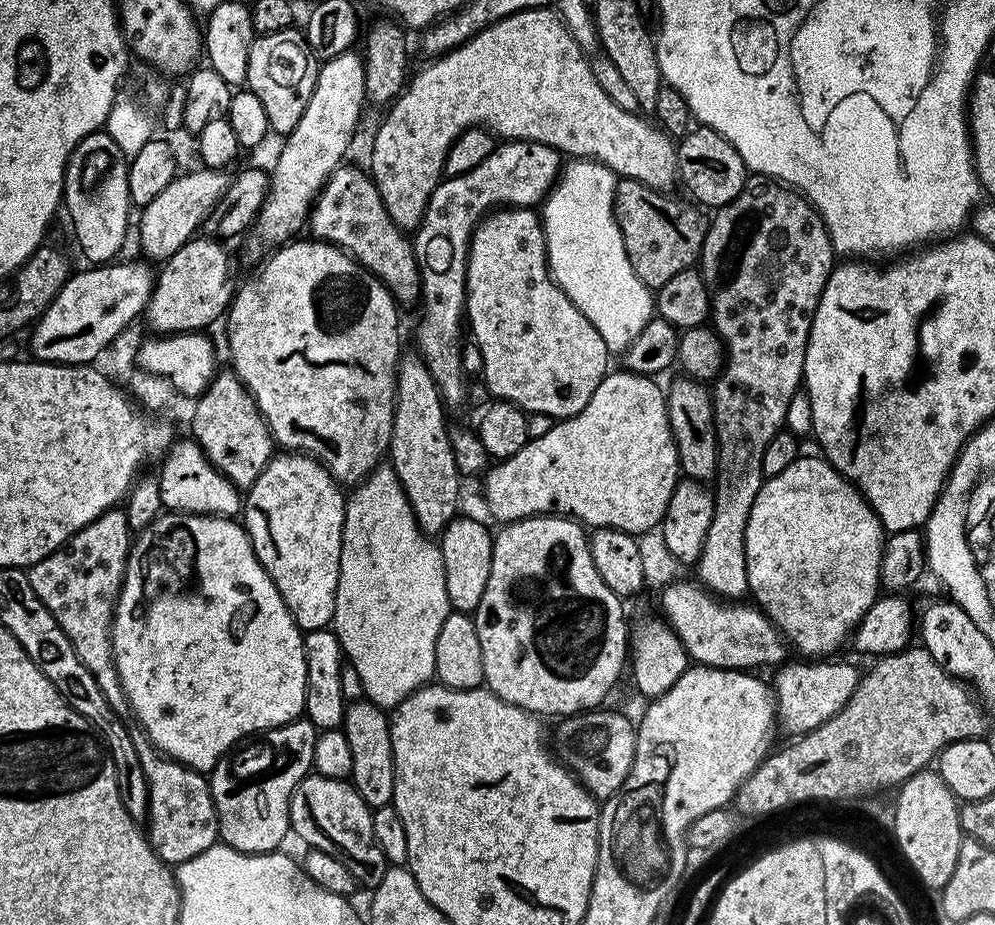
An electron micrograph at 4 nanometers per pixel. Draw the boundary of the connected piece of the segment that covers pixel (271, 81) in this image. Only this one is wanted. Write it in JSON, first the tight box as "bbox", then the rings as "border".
{"bbox":[246,26,321,137],"border":[[[293,26],[278,30],[274,34],[257,35],[250,46],[250,58],[246,62],[246,88],[262,102],[266,109],[268,127],[277,137],[288,136],[298,126],[306,106],[310,103],[310,94],[318,82],[321,61],[312,53],[305,40],[305,33]]]}

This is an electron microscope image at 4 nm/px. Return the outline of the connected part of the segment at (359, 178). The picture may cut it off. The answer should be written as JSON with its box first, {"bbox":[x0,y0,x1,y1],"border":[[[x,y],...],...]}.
{"bbox":[306,163,420,305],"border":[[[348,163],[335,168],[324,189],[316,195],[306,221],[307,231],[312,231],[309,233],[315,239],[334,244],[353,256],[385,284],[401,305],[419,301],[420,267],[411,239],[390,218],[371,175]]]}

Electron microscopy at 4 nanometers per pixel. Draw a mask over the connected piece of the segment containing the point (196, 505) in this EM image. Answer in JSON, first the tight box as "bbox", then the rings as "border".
{"bbox":[158,438,242,518],"border":[[[191,438],[177,439],[168,449],[158,469],[162,502],[170,512],[192,512],[195,516],[236,518],[242,512],[242,492],[235,488],[206,458],[200,445]]]}

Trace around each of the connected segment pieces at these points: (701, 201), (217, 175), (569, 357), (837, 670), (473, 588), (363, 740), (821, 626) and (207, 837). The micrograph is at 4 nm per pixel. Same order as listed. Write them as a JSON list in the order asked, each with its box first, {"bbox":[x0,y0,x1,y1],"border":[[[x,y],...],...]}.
[{"bbox":[676,126,750,210],"border":[[[703,126],[693,127],[685,136],[679,137],[676,144],[676,170],[679,183],[688,187],[687,195],[697,205],[709,208],[708,210],[715,210],[734,202],[734,198],[742,194],[742,186],[746,186],[750,175],[742,162],[742,154],[734,150],[729,140],[713,128]]]},{"bbox":[138,166,230,261],"border":[[[203,166],[197,169],[197,172],[188,172],[185,176],[184,173],[177,174],[170,186],[166,186],[166,190],[162,190],[158,198],[154,198],[154,202],[143,205],[139,213],[138,243],[139,251],[144,256],[148,255],[149,261],[169,260],[187,240],[193,239],[201,231],[204,219],[214,210],[214,206],[228,189],[230,176],[227,171]]]},{"bbox":[466,206,610,418],"border":[[[504,206],[499,210],[489,212],[476,225],[472,241],[468,247],[466,324],[470,329],[471,339],[472,336],[476,339],[476,348],[480,351],[480,364],[484,367],[484,384],[493,392],[491,395],[495,399],[509,400],[510,403],[523,408],[529,414],[537,412],[538,414],[550,414],[554,418],[563,418],[578,414],[584,409],[586,402],[590,402],[590,398],[594,398],[594,390],[598,390],[602,378],[607,376],[610,371],[610,365],[608,365],[610,353],[608,344],[602,338],[602,334],[598,334],[598,330],[594,330],[590,318],[586,318],[586,314],[582,314],[582,310],[578,310],[578,306],[574,306],[574,302],[570,302],[567,294],[553,280],[552,273],[548,270],[548,251],[544,245],[544,225],[541,217],[537,213],[535,216],[532,212],[535,211],[528,206]]]},{"bbox":[774,660,862,738],"border":[[[797,660],[787,661],[775,669],[776,684],[774,695],[776,697],[776,719],[779,727],[789,732],[789,737],[799,738],[812,732],[822,722],[834,718],[842,706],[854,694],[862,672],[852,664],[834,662],[835,660],[822,660],[809,662]]]},{"bbox":[438,514,494,613],"border":[[[464,514],[457,515],[439,533],[438,543],[442,562],[446,570],[446,594],[449,605],[455,611],[475,613],[482,594],[486,594],[486,582],[490,582],[490,562],[492,561],[492,542],[494,536],[480,520],[471,520]]]},{"bbox":[342,698,394,808],"border":[[[367,698],[351,701],[344,709],[342,730],[346,734],[346,742],[350,742],[350,758],[354,758],[350,783],[369,808],[389,807],[394,794],[394,754],[389,713]]]},{"bbox":[746,455,886,658],"border":[[[797,455],[782,474],[767,477],[746,522],[746,574],[751,599],[804,658],[828,658],[849,643],[860,620],[881,595],[880,567],[886,539],[868,499],[833,464],[816,456]]]},{"bbox":[131,727,220,866],"border":[[[133,727],[131,733],[134,750],[138,750],[138,762],[142,762],[142,774],[146,774],[148,783],[146,839],[165,864],[175,866],[190,862],[190,858],[198,858],[198,854],[210,850],[220,835],[209,777],[165,756],[152,745],[143,728]]]}]

